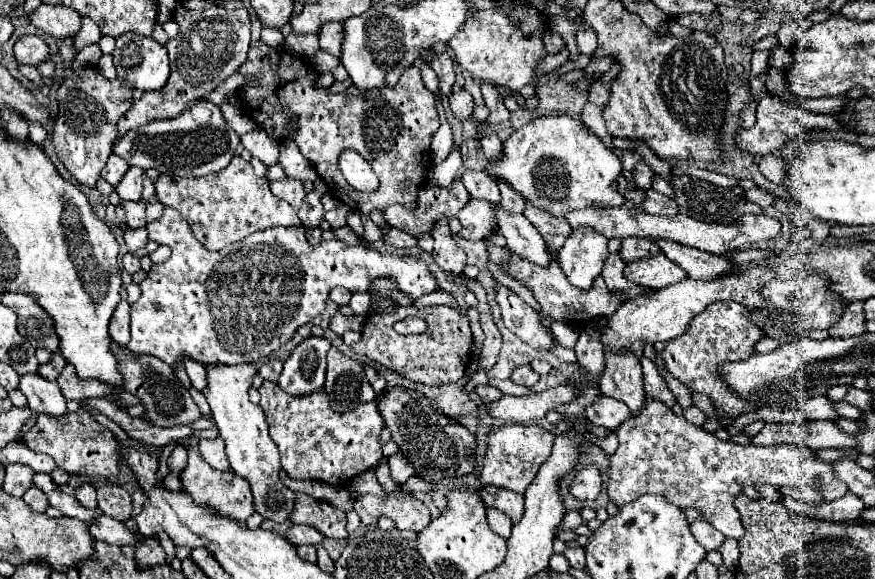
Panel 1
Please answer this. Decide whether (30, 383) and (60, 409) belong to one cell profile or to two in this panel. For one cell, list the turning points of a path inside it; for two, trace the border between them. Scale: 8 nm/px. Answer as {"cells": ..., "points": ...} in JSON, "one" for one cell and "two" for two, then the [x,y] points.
{"cells":"one","points":[[31,382]]}

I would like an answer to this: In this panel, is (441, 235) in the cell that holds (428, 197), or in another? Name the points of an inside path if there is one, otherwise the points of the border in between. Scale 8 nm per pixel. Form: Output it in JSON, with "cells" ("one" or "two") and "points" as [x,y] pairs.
{"cells":"two","points":[[430,234],[431,230],[433,230],[437,222],[440,222],[443,218],[448,219]]}

